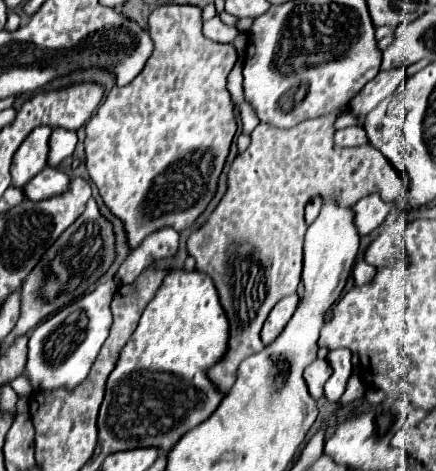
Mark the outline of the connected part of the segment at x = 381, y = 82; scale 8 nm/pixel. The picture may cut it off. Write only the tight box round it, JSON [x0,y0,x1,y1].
[348,67,406,121]

